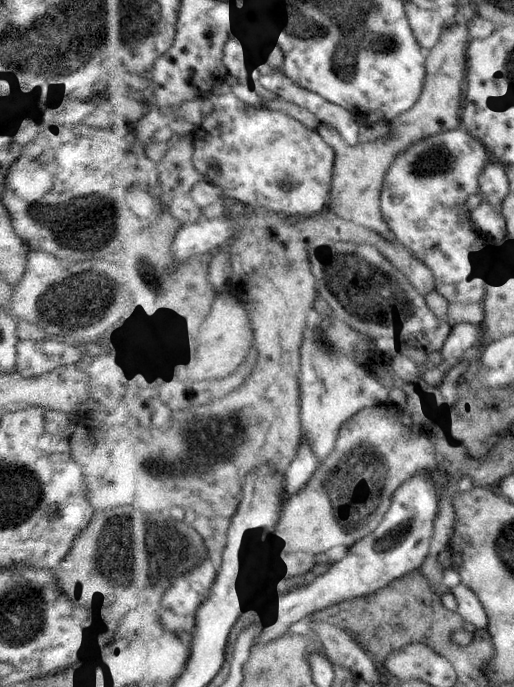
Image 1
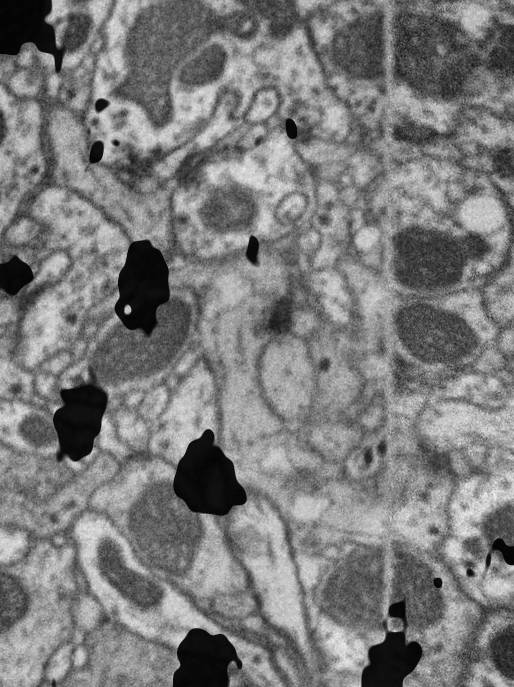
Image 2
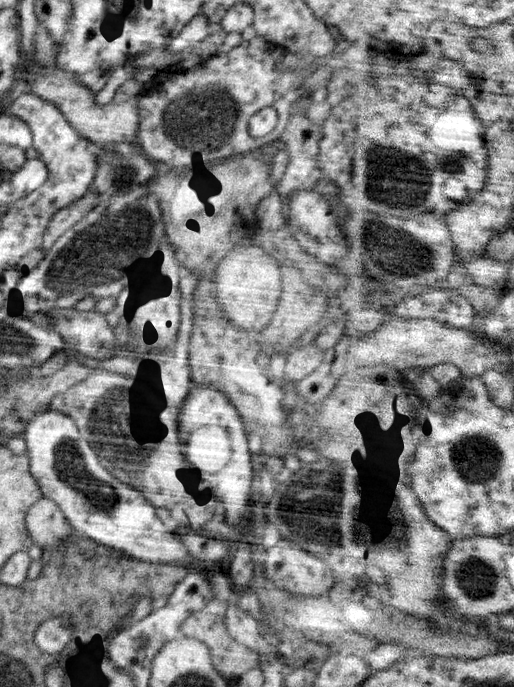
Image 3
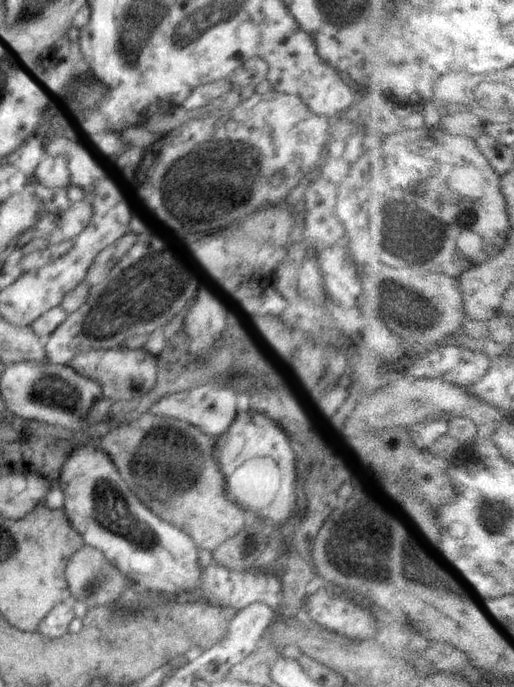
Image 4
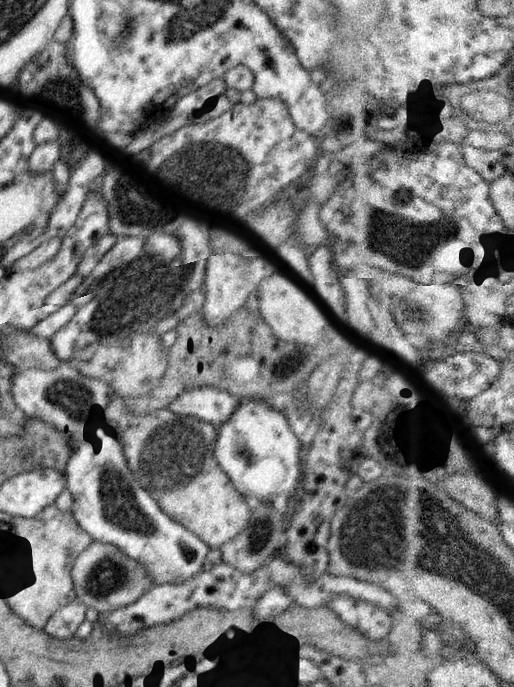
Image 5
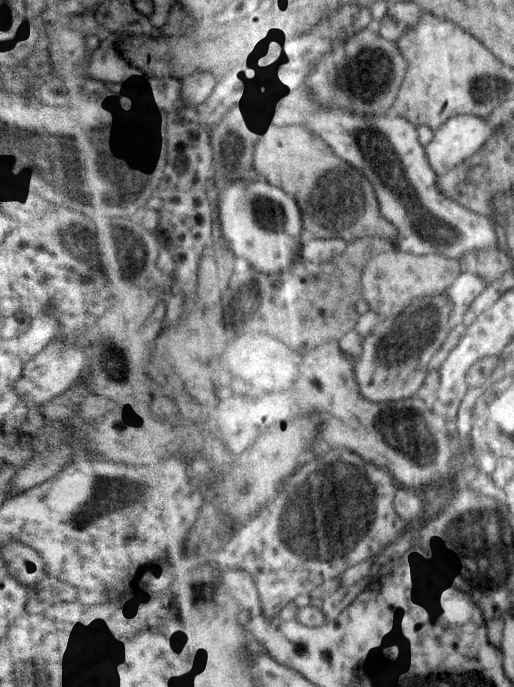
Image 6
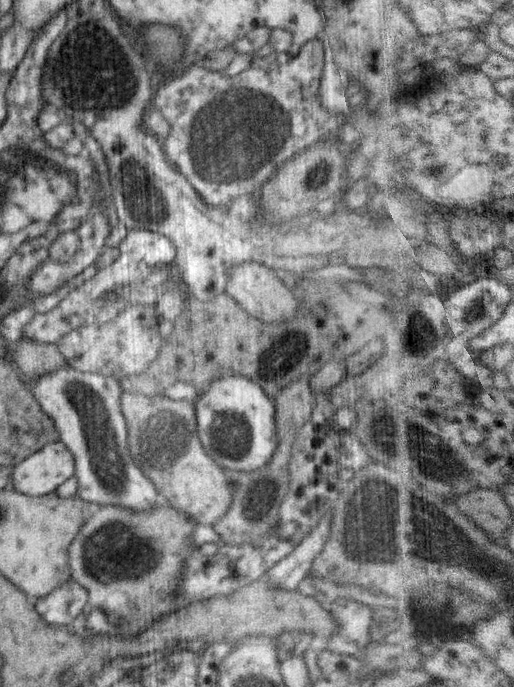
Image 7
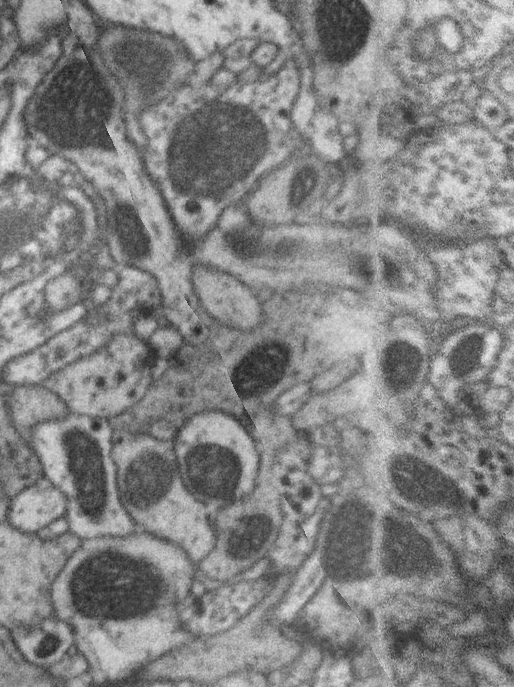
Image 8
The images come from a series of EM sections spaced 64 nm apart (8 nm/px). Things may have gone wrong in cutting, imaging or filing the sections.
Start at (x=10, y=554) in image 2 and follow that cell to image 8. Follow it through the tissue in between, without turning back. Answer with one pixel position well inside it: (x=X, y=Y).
(x=41, y=504)

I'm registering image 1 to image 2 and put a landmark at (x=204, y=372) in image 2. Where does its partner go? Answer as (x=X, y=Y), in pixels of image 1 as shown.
(x=312, y=325)

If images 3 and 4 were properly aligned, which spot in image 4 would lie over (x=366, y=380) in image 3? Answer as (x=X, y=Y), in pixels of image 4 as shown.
(x=377, y=442)

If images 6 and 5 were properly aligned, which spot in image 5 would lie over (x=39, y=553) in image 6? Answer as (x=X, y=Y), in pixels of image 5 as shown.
(x=492, y=203)

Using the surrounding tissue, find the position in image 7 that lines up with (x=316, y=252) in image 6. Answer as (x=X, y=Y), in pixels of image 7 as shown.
(x=196, y=393)

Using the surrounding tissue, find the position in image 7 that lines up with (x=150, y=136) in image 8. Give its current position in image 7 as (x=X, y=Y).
(x=169, y=123)

